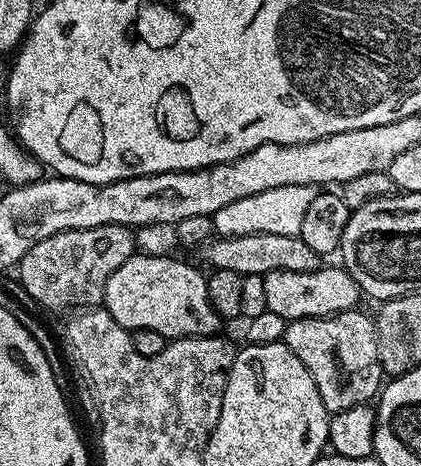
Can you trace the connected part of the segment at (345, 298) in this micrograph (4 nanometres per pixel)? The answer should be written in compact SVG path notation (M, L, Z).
M320 267L314 273L309 271L269 271L263 274L265 303L270 316L280 317L283 323L297 319L332 317L348 313L360 303L361 290L346 268L326 269Z

